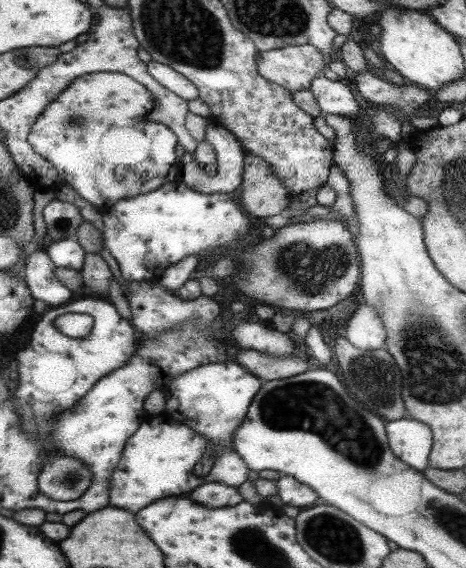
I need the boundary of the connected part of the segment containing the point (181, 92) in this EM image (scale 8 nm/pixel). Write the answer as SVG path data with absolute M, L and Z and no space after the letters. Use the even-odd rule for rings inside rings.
M152 60L146 62L145 65L150 77L167 91L176 94L186 101L198 98L196 87L189 83L182 75L170 69L170 67Z

